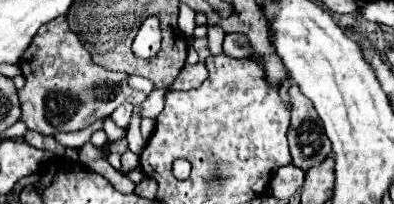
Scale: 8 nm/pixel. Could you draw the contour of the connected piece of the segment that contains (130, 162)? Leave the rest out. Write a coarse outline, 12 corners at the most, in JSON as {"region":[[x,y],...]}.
{"region":[[129,150],[121,156],[121,172],[127,176],[139,168],[139,156]]}

